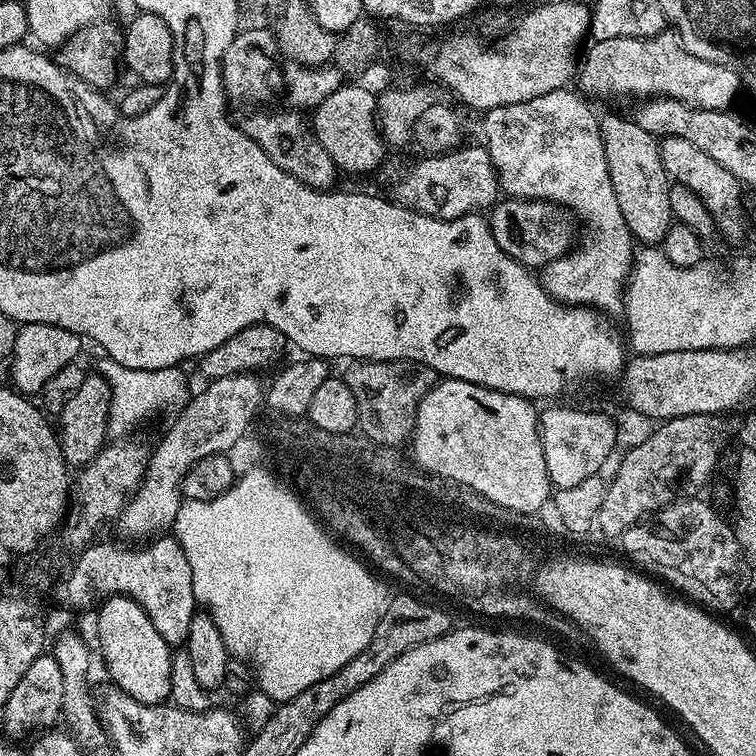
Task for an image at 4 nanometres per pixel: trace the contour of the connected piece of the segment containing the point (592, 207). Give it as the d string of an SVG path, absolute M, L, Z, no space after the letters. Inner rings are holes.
M567 87L554 90L550 94L542 94L538 98L530 98L526 102L514 102L510 106L498 106L489 112L483 113L484 120L484 140L483 147L488 149L492 164L496 167L496 176L500 180L500 191L505 197L519 198L521 200L552 200L554 203L569 209L577 221L582 225L582 244L573 247L562 258L550 262L542 270L542 283L548 295L553 296L560 304L569 306L579 306L581 308L595 308L601 314L619 313L624 307L624 293L626 291L626 281L632 275L632 261L634 259L634 237L626 226L626 218L622 218L622 210L618 210L618 198L614 198L614 182L610 182L610 170L606 170L606 150L604 149L604 138L600 131L600 121L597 113L592 113L592 108L587 99L579 91L568 92Z

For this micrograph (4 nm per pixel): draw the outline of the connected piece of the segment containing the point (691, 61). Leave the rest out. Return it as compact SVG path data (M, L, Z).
M665 30L656 37L643 40L642 38L606 38L596 40L589 50L588 57L583 57L578 68L579 91L585 97L592 96L640 96L636 98L651 98L654 96L669 96L675 100L682 100L691 108L705 108L719 112L731 109L736 95L742 92L740 76L727 64L706 62L702 58L694 58L690 50L686 50L680 43L675 31Z

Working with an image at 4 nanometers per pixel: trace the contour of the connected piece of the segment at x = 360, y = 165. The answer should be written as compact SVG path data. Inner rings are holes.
M348 82L311 113L312 132L341 173L372 172L384 160L386 145L376 123L376 97L375 91L363 88L360 82Z

